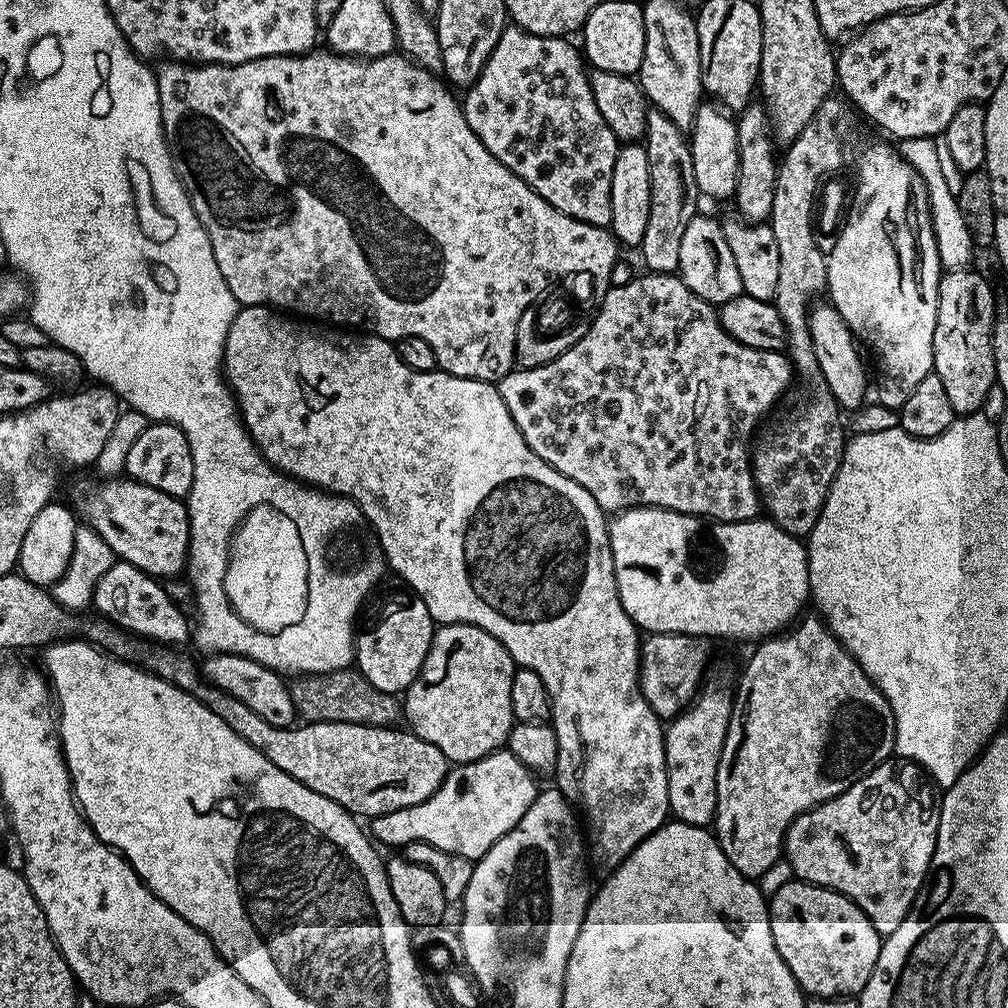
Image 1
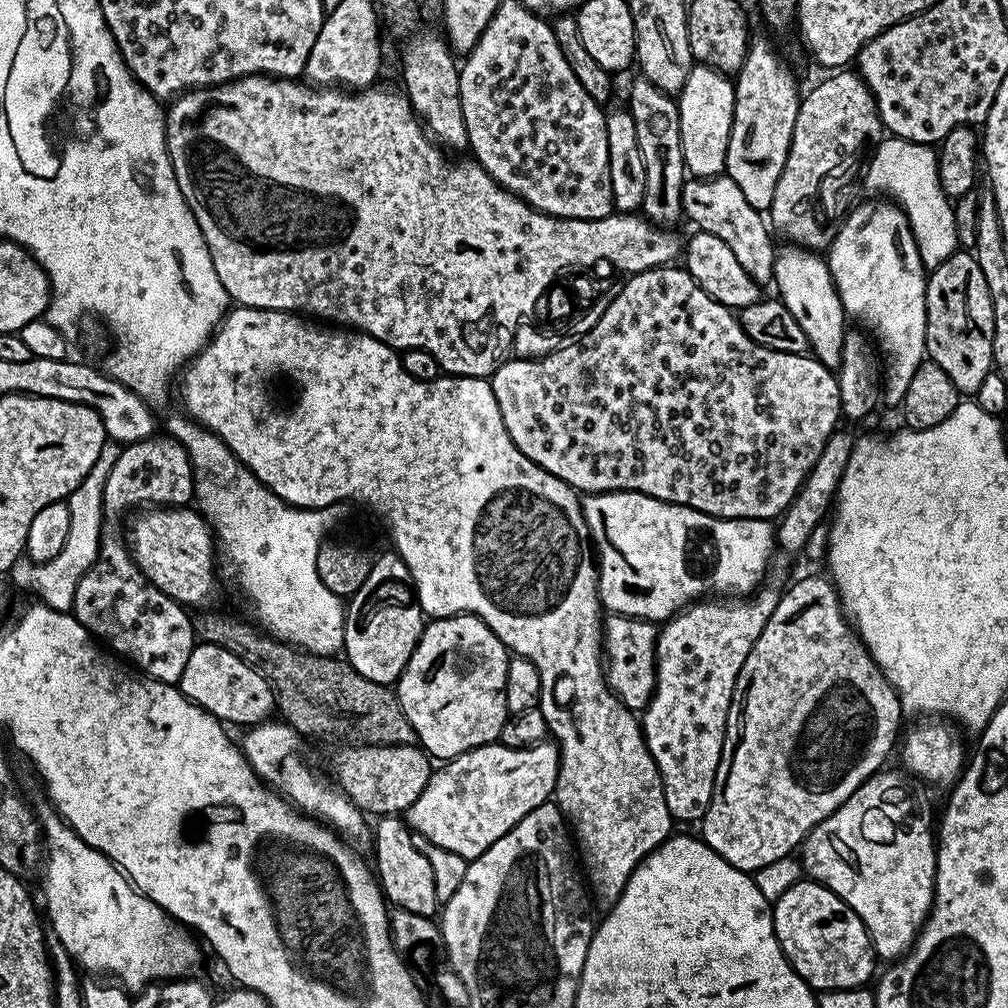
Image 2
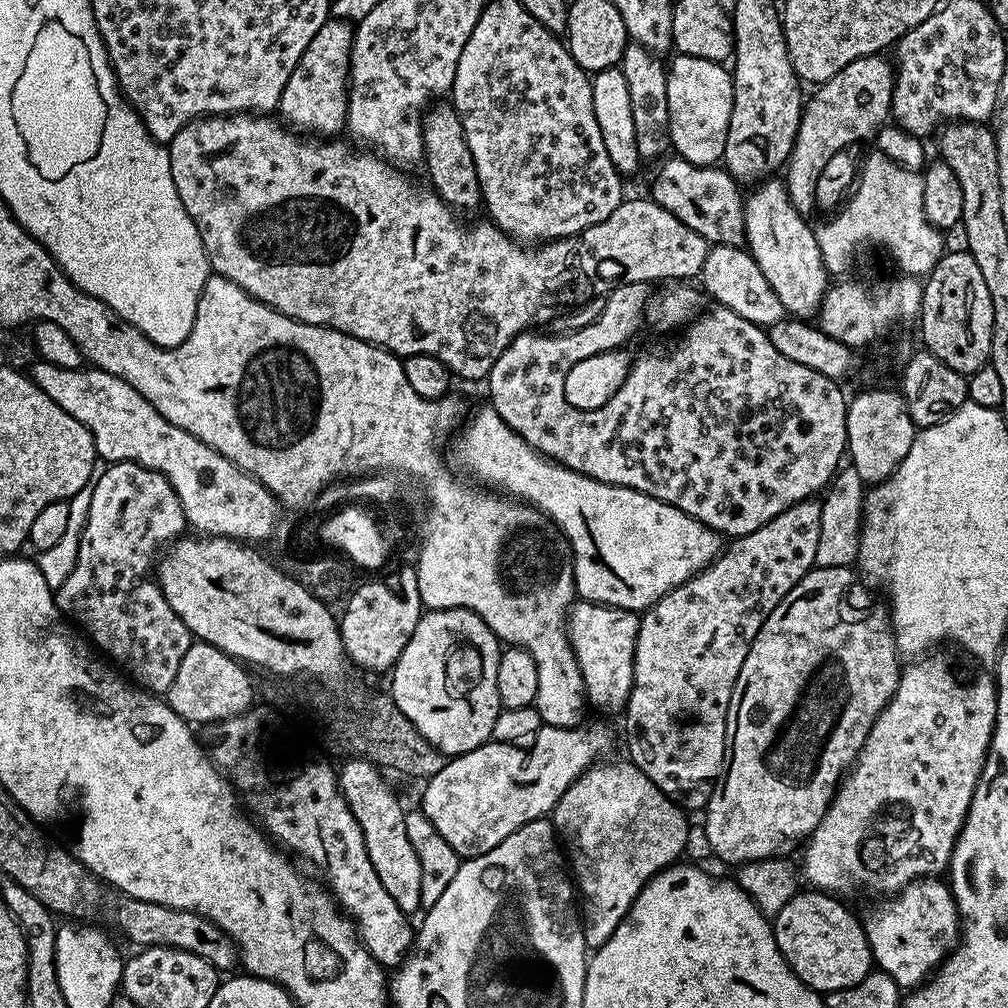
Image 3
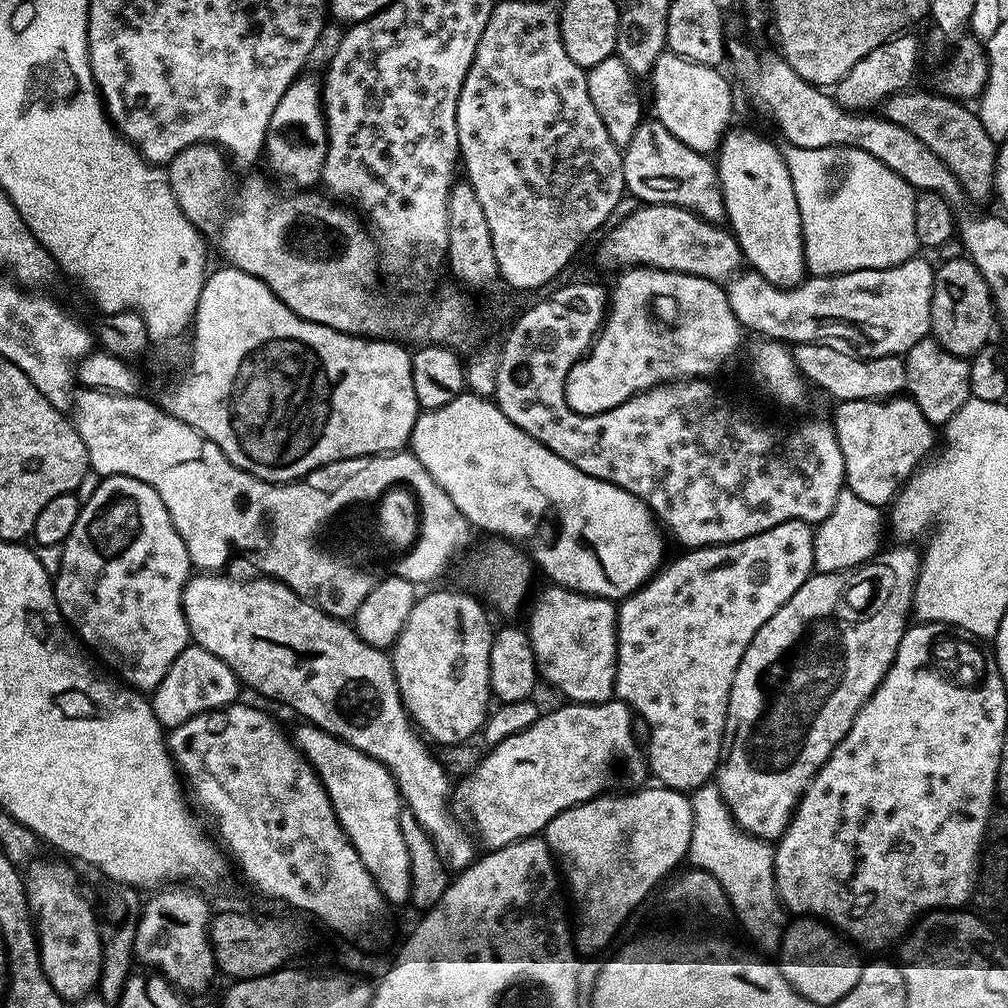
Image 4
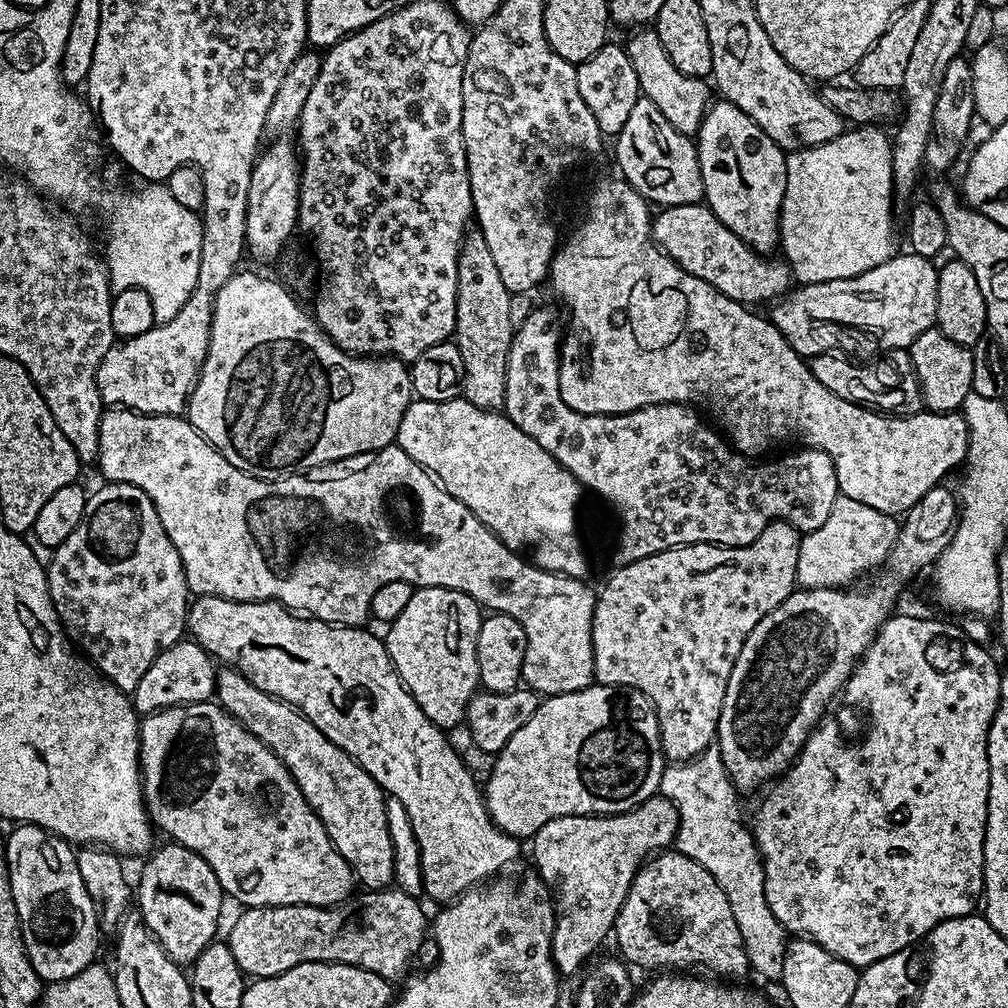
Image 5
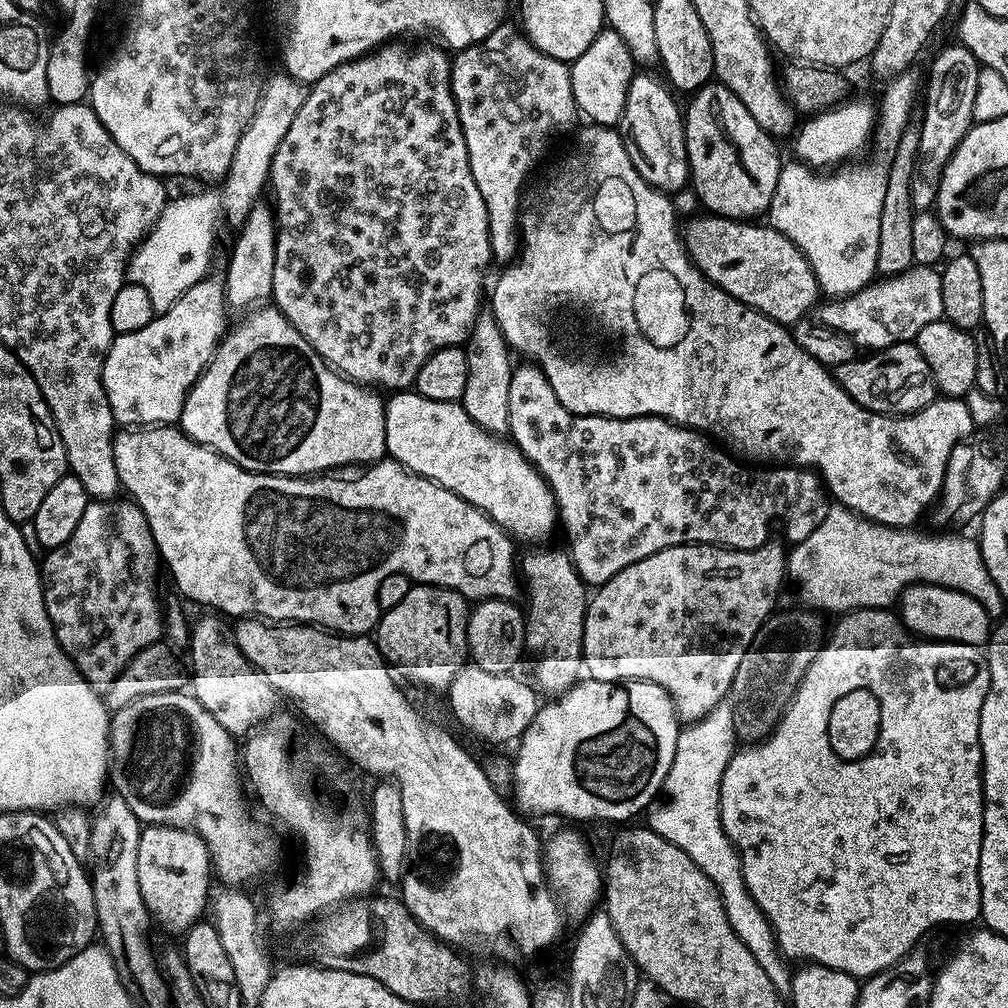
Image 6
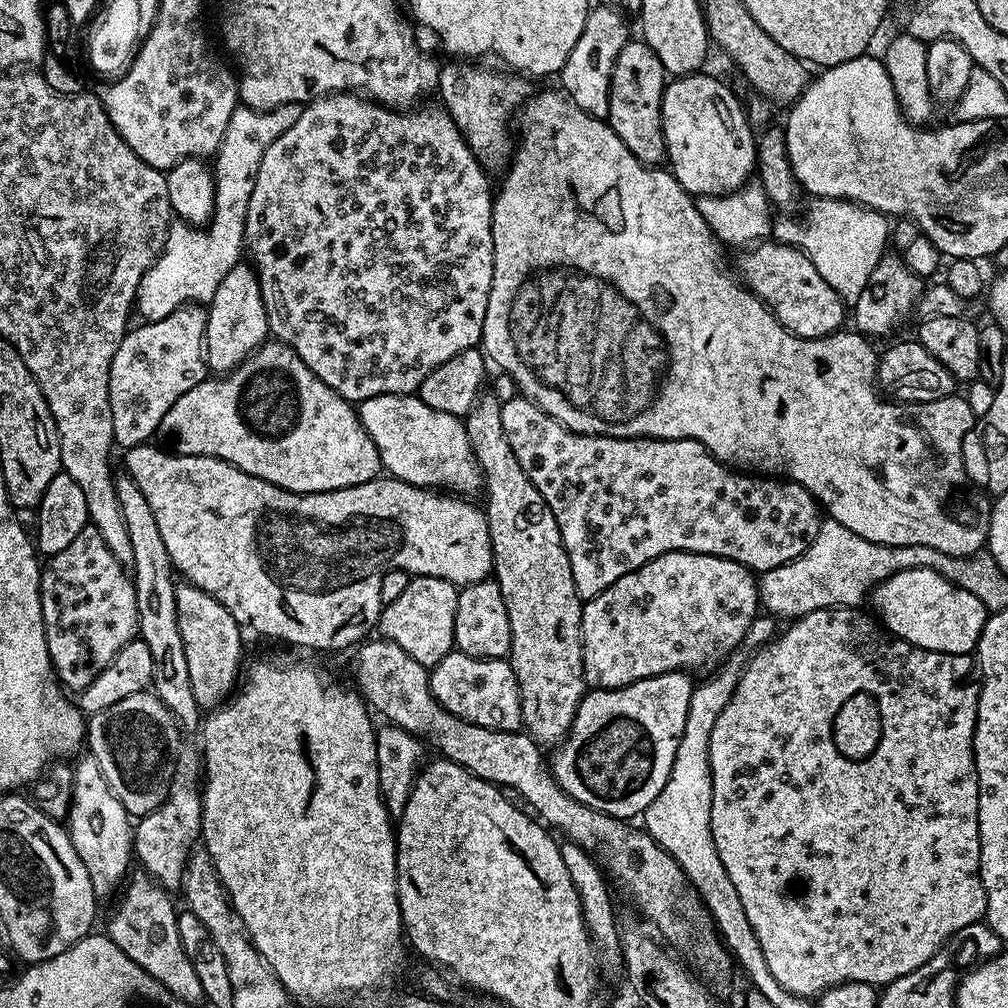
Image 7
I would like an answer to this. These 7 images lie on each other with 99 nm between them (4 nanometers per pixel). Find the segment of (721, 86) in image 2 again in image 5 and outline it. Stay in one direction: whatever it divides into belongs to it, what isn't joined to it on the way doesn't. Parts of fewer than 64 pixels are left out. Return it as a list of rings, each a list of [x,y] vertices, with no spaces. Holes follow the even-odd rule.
[[[648,26],[633,31],[626,43],[626,51],[630,62],[634,66],[634,74],[638,74],[638,82],[643,99],[654,102],[662,114],[666,114],[666,122],[674,126],[674,130],[684,133],[685,136],[695,137],[704,116],[710,107],[708,88],[699,76],[687,76],[670,62],[666,50],[660,45],[658,34]]]

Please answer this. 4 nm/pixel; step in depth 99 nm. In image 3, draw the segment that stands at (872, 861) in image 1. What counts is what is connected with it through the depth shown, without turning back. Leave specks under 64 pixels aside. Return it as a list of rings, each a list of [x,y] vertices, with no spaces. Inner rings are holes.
[[[921,878],[901,888],[885,904],[880,904],[867,917],[863,917],[864,933],[872,951],[875,967],[890,974],[902,990],[911,990],[924,983],[930,973],[943,961],[946,953],[955,948],[960,938],[960,911],[956,909],[956,898],[943,879]]]

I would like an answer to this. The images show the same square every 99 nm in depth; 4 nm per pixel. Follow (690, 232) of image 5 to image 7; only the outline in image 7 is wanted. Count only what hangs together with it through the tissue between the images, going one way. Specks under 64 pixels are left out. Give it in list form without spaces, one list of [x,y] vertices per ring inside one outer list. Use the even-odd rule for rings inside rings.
[[[761,242],[741,251],[744,253],[737,258],[735,271],[744,287],[750,289],[775,314],[780,325],[795,336],[817,340],[841,331],[844,316],[846,320],[846,305],[834,286],[829,286],[826,278],[814,270],[814,262],[810,262],[799,247],[787,242],[772,243]]]

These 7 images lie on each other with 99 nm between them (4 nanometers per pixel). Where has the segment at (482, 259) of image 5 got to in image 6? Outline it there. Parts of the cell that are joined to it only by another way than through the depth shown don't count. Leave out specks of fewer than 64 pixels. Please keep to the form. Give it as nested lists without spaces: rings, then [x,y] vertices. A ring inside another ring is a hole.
[[[481,311],[472,332],[463,345],[466,354],[466,390],[459,403],[464,405],[466,414],[474,418],[482,430],[493,434],[507,433],[510,422],[510,378],[514,367],[513,353],[510,351],[498,322],[491,311]]]

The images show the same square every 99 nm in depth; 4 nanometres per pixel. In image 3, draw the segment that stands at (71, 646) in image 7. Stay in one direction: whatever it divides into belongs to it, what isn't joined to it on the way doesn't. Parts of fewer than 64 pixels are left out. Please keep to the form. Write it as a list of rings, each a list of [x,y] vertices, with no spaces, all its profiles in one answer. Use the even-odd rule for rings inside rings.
[[[133,460],[109,463],[102,478],[92,485],[88,521],[78,546],[78,562],[70,578],[66,578],[66,582],[62,582],[62,586],[54,592],[56,605],[65,617],[83,629],[91,643],[109,661],[115,662],[121,669],[128,668],[127,675],[139,687],[153,694],[167,693],[170,682],[174,682],[174,674],[178,674],[178,662],[186,658],[186,650],[190,650],[194,642],[182,618],[170,610],[170,602],[166,602],[157,577],[153,575],[154,561],[161,551],[160,544],[167,545],[177,539],[185,528],[182,502],[161,472],[143,468]]]

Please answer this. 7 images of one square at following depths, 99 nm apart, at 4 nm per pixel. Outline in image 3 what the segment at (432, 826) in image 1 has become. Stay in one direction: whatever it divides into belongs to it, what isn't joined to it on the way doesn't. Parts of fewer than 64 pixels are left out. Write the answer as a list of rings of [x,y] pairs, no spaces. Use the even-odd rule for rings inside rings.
[[[587,724],[575,728],[541,727],[527,745],[528,749],[519,743],[489,742],[461,756],[451,757],[442,766],[442,770],[438,770],[438,774],[427,777],[425,784],[428,785],[424,788],[422,801],[426,818],[434,822],[438,834],[442,834],[442,838],[454,846],[461,858],[481,856],[494,850],[494,846],[498,846],[526,822],[547,817],[558,798],[566,794],[568,787],[584,773],[584,769],[592,767],[605,755],[603,752],[612,744],[611,730],[600,724]]]

